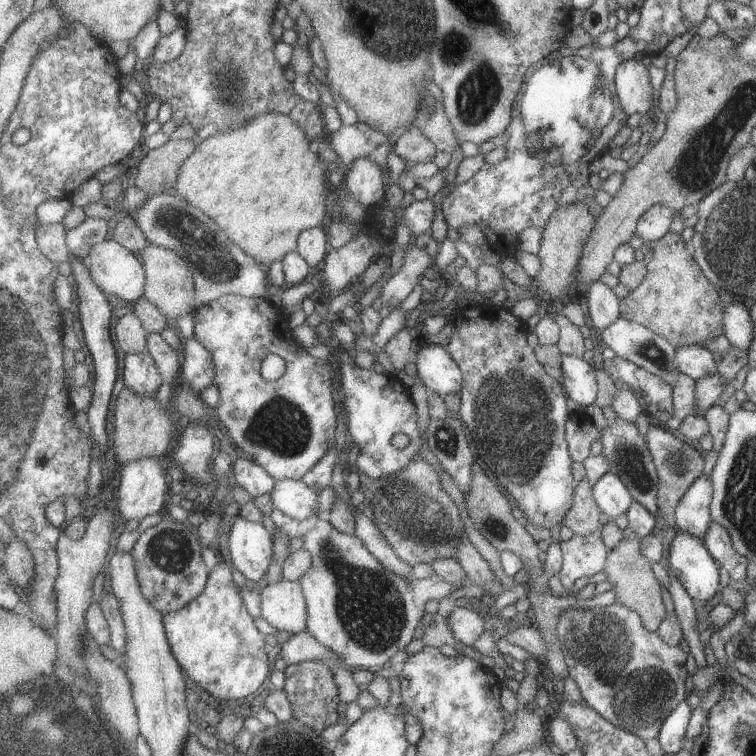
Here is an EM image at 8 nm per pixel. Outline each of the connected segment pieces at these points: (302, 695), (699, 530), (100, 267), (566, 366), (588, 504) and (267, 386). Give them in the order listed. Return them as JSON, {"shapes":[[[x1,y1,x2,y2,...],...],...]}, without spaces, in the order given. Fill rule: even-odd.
{"shapes":[[[320,660,303,661,288,665,283,673,285,676,283,688,288,692,295,718,303,725,309,725,320,733,327,730,329,726,341,722,343,704,334,672,329,664]],[[701,474,681,496,673,514,674,526,695,536,703,542,709,526,711,526,710,501,712,496,711,482,705,474]],[[104,240,91,246,88,263,93,280,108,296,114,295,129,303,136,304,145,295,147,274,146,266,139,260,137,253,131,252,118,241]],[[570,355,559,356,559,368,563,389,572,402,583,409,595,402,597,398,597,359,591,357,576,358]],[[581,478,574,487,573,507,566,513,562,524,573,535,590,535,599,528,601,512,594,500,593,484,587,478]],[[225,295,221,296,219,300,213,300,209,304,205,304,203,308,197,311,195,321,196,332,195,335,203,342,203,346,207,350,213,352,215,358,215,366,217,366,217,378,215,378,215,385,220,392,220,403,214,409,215,417,226,427,228,434,234,440,234,443,239,446,253,461,257,461,263,468,267,470,275,478,275,480,283,481,286,479,303,480,305,476,331,451,333,446,337,444,337,408,335,406,335,392,333,392,333,372,329,368,327,362,323,359,315,358,307,352,294,336,294,329,289,326,289,318,283,308,277,307,266,298,261,297,243,297,241,295],[269,354,277,354,283,356,287,360,287,371,277,381,267,381,261,374,261,366,265,362,265,358]]]}

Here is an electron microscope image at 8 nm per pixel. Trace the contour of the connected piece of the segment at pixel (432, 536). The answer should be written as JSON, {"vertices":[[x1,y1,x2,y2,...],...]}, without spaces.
{"vertices":[[419,453,415,460,419,462,415,468,407,468,403,474,399,472,395,476,373,479,359,473,360,490,365,492,366,497,362,512,375,522,396,553,411,566,419,562,432,564,439,558,453,558,461,540,467,536,459,506,441,486,438,472,425,460,423,454]]}

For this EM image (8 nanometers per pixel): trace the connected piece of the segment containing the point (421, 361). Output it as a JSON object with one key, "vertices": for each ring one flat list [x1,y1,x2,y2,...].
{"vertices":[[428,342,419,343,414,360,421,382,441,398,462,392,463,372,445,347]]}

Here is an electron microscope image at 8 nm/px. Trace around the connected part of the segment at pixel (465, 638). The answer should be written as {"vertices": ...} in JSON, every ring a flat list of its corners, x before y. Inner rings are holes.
{"vertices":[[458,607,453,610,449,618,449,628,453,630,462,645,466,646,473,646,486,632,485,619,471,608]]}

